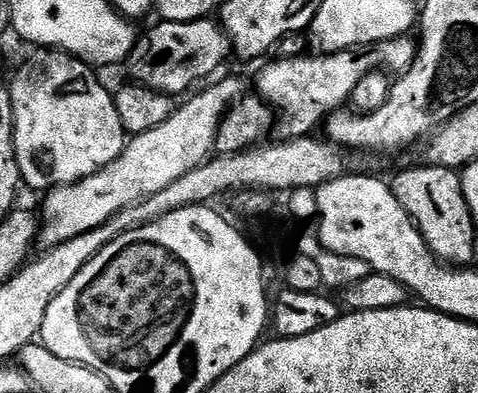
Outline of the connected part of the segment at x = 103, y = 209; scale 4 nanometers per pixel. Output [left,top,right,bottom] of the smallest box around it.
[38,78,245,248]

